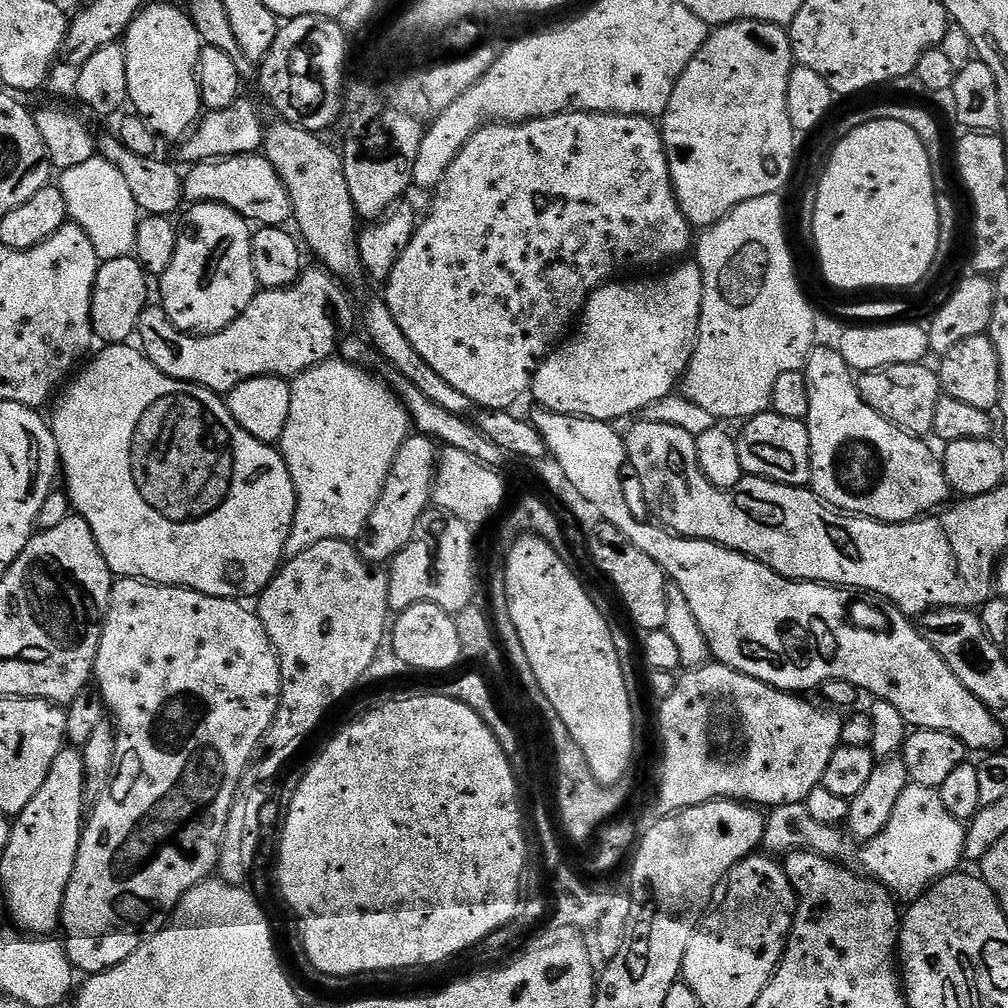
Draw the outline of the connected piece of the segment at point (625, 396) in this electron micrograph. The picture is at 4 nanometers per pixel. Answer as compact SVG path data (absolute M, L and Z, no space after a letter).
M680 262L673 272L660 276L657 280L636 280L633 284L620 284L621 282L609 282L593 292L591 298L586 302L583 312L578 317L578 327L572 335L563 341L559 346L553 348L552 353L540 363L540 369L532 379L530 389L531 399L536 399L541 409L567 416L585 416L591 420L606 420L609 422L620 422L623 416L632 416L643 413L644 409L650 407L654 402L673 395L678 385L683 381L684 372L688 368L690 358L696 349L696 339L700 333L700 315L702 314L702 270L695 262Z

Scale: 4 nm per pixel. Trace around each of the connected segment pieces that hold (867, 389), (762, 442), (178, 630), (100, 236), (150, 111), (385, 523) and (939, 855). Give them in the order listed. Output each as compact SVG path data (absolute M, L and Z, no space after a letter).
M921 362L879 368L873 372L863 373L856 381L866 406L873 408L882 418L890 421L895 428L921 438L927 437L932 432L934 410L942 395L937 369L927 368L926 365L927 363Z
M771 410L760 416L753 416L743 425L736 436L738 459L745 473L773 480L775 484L789 484L795 488L805 487L812 478L812 455L810 434L805 421L782 418Z
M120 578L112 585L108 613L102 621L104 629L100 635L100 645L96 655L94 688L98 693L107 715L114 721L116 729L116 771L112 783L108 785L106 795L95 801L93 810L87 817L84 830L80 834L78 858L74 874L66 886L64 895L64 915L62 917L62 943L68 960L77 973L93 972L99 974L126 962L134 950L138 950L154 934L168 927L184 903L185 896L198 884L205 883L208 875L216 872L216 863L220 857L220 847L230 818L231 804L235 802L240 780L258 747L264 742L264 735L274 722L274 714L280 705L280 659L276 657L276 648L266 634L259 615L252 612L239 600L214 598L189 588L174 588L149 584L143 580Z
M98 154L90 158L90 162L70 166L70 170L59 173L58 187L62 190L62 198L66 198L69 221L77 224L82 230L86 230L86 238L90 238L94 250L98 250L98 258L101 262L133 255L136 246L136 231L140 225L142 213L138 202L134 202L134 194L130 194L130 186L127 185L126 178L118 174L118 170L110 161Z
M153 2L150 7L142 9L130 22L128 31L122 37L126 54L126 86L128 87L128 104L142 122L157 138L164 136L168 140L180 142L191 133L202 116L200 103L200 84L196 81L196 67L200 61L202 43L198 30L195 29L187 11L175 8L172 4Z
M419 434L409 435L408 440L398 450L394 462L390 466L390 474L386 478L386 486L382 486L382 494L378 498L378 506L374 506L374 514L370 514L368 530L358 541L358 551L368 564L384 566L407 546L416 533L416 527L425 519L427 508L432 504L432 486L436 479L438 467L438 444L431 436Z
M909 783L908 788L902 790L902 798L898 798L898 802L894 806L894 814L890 814L890 822L886 822L882 832L873 840L867 841L868 850L861 854L860 860L864 864L868 864L869 873L876 872L872 873L875 879L883 884L897 901L915 902L933 884L937 884L945 876L953 875L959 869L956 867L964 860L965 831L965 825L956 820L954 814L950 814L950 810L946 810L946 806L942 806L942 798L937 789Z

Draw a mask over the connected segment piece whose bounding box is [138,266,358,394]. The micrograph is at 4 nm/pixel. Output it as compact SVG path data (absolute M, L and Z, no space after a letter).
M305 267L300 273L299 280L295 280L289 288L270 288L257 291L256 297L246 306L246 310L226 330L209 336L191 336L189 332L180 332L168 320L168 315L159 306L149 306L140 315L138 327L138 344L148 361L162 374L187 384L197 384L206 390L217 394L227 394L242 382L259 376L280 376L295 378L302 375L308 368L316 364L323 364L333 359L342 339L340 324L348 328L352 319L357 319L358 312L352 309L348 296L343 292L341 281L337 280L323 267Z

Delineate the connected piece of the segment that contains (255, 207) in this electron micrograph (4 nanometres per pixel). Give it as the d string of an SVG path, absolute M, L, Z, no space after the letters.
M262 154L228 156L218 161L206 160L203 164L191 165L187 171L183 181L184 194L189 201L221 204L256 226L279 228L292 220L290 194L272 163Z

